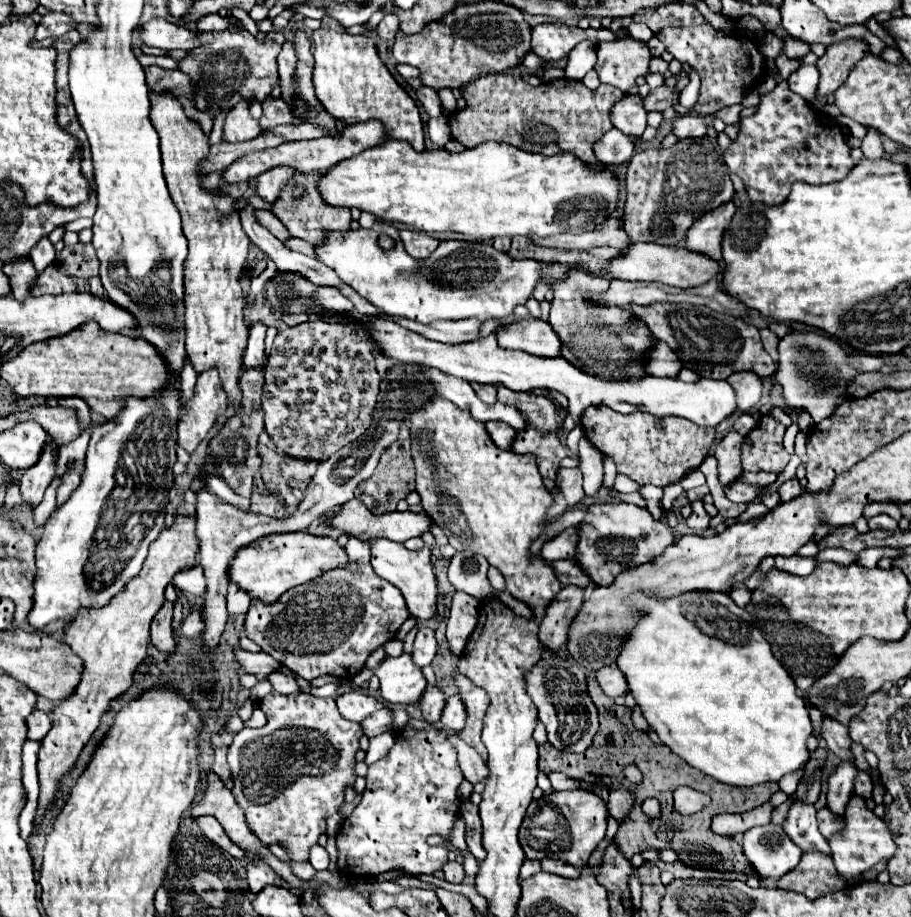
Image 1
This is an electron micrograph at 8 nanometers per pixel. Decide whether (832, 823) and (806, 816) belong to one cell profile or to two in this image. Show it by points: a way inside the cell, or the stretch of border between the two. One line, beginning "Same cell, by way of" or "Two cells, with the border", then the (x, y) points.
Two cells, with the border (817, 811), (818, 830), (820, 831), (820, 834), (824, 836), (824, 838), (828, 839)

